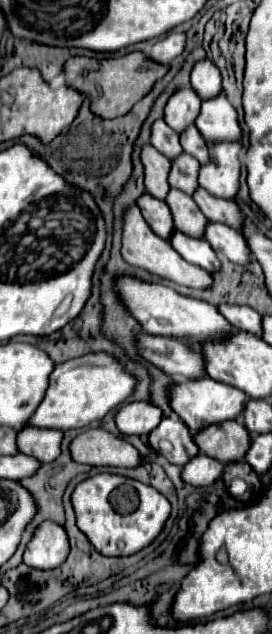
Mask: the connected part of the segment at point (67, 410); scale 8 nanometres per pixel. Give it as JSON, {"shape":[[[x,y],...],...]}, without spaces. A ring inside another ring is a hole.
{"shape":[[[107,353],[83,355],[77,359],[69,359],[57,365],[49,375],[49,387],[45,391],[43,401],[29,417],[27,425],[37,429],[81,429],[93,421],[103,419],[111,409],[123,403],[135,389],[135,377],[123,371],[123,367]]]}

